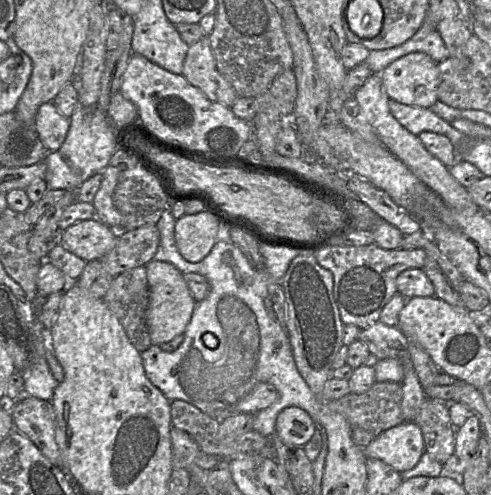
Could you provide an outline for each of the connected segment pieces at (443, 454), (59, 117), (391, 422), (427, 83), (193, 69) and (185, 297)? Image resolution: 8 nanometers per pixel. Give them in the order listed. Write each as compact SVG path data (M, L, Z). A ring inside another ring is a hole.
M426 397L414 420L422 430L425 451L444 464L453 454L456 429L449 416L449 403Z
M47 102L37 111L35 129L48 152L54 152L66 139L70 129L70 118L65 117L53 102Z
M375 382L373 386L363 394L350 393L338 400L330 401L330 410L344 416L350 424L353 442L364 448L368 446L382 432L404 422L401 410L402 388L396 382Z
M423 52L396 59L380 74L389 98L401 104L431 108L439 100L438 63Z
M209 36L189 47L182 75L213 102L231 108L239 98L235 89L217 69Z
M153 259L145 267L150 290L147 326L152 344L161 345L177 335L184 334L192 318L196 301L184 279L184 274L173 264Z

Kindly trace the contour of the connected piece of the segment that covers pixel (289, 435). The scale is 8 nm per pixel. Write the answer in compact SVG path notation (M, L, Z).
M299 407L283 409L276 419L275 432L289 446L303 447L315 430L316 425L310 415Z

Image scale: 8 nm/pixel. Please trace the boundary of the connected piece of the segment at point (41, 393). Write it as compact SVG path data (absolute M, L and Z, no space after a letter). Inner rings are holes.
M37 355L35 362L22 372L25 394L51 401L59 382L51 373L45 357Z

